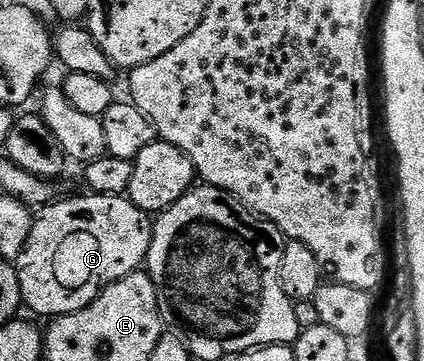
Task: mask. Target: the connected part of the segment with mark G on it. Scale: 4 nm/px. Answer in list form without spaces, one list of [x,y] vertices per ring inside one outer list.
[[[102,193],[69,197],[44,206],[34,216],[30,237],[16,258],[17,278],[21,299],[26,310],[38,313],[44,319],[66,317],[75,311],[83,311],[111,283],[138,272],[146,264],[151,247],[153,221],[150,214],[136,209],[128,196],[108,197]]]

